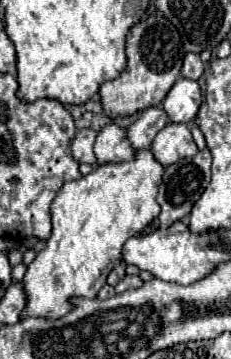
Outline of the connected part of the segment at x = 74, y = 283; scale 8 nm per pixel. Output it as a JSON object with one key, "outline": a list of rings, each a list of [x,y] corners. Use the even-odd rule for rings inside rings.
{"outline":[[[139,149],[131,161],[101,163],[93,169],[93,173],[63,185],[51,209],[53,233],[47,239],[45,249],[37,253],[35,261],[27,267],[23,277],[27,305],[21,317],[63,317],[71,309],[67,303],[69,297],[97,297],[97,291],[105,285],[109,271],[121,263],[121,245],[129,237],[141,233],[159,215],[159,203],[155,197],[163,179],[163,171],[163,165],[153,157],[149,149]]]}

